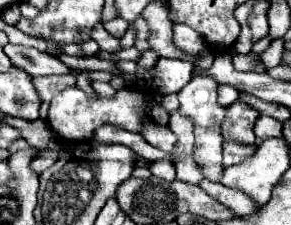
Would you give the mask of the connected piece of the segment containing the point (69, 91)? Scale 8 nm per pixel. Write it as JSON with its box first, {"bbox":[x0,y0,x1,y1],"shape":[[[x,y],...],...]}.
{"bbox":[49,87,147,143],"shape":[[[67,87],[65,91],[61,91],[59,95],[55,95],[49,103],[49,127],[65,141],[69,143],[81,143],[81,141],[89,141],[93,131],[101,125],[117,125],[129,131],[139,133],[141,131],[141,115],[139,111],[147,107],[147,95],[141,91],[133,91],[129,87],[121,89],[115,93],[113,99],[95,99],[91,101],[81,89],[77,87]]]}

